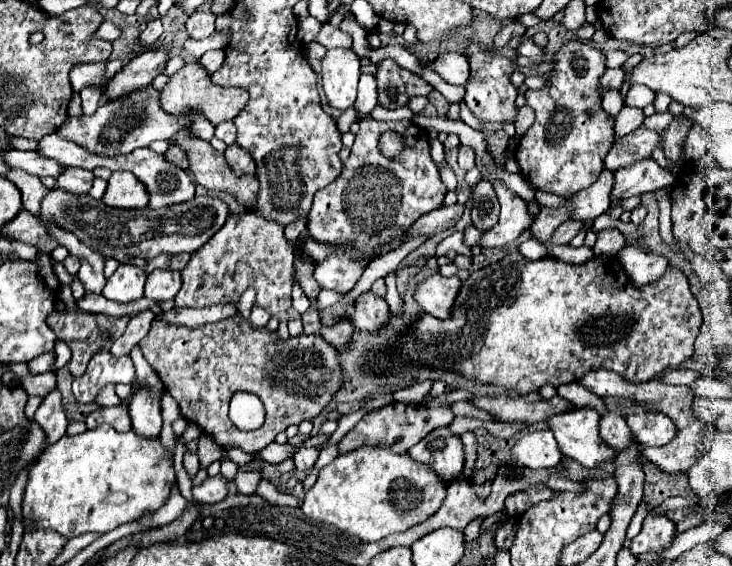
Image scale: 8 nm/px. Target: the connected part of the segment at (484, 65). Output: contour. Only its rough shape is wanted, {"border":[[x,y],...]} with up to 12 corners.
{"border":[[468,45],[468,109],[482,123],[514,121],[512,63]]}

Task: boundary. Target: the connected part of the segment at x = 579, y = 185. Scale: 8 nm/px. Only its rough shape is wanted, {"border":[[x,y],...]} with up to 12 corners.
{"border":[[570,39],[514,159],[532,189],[572,197],[614,141],[606,55]]}

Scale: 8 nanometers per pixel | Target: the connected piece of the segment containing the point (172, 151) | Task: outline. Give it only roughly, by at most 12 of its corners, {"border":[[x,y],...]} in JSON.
{"border":[[168,147],[164,159],[180,169],[188,169],[184,151]]}

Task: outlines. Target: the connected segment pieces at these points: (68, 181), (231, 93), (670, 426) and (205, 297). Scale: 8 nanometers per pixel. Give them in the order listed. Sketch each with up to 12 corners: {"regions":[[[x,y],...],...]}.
{"regions":[[[66,167],[58,189],[84,195],[92,185],[92,171]],[[186,63],[160,91],[170,115],[202,113],[230,121],[248,101],[238,87],[218,87],[198,63]],[[664,413],[626,417],[642,447],[672,441],[676,427]],[[248,211],[190,257],[174,307],[292,307],[284,227]]]}

